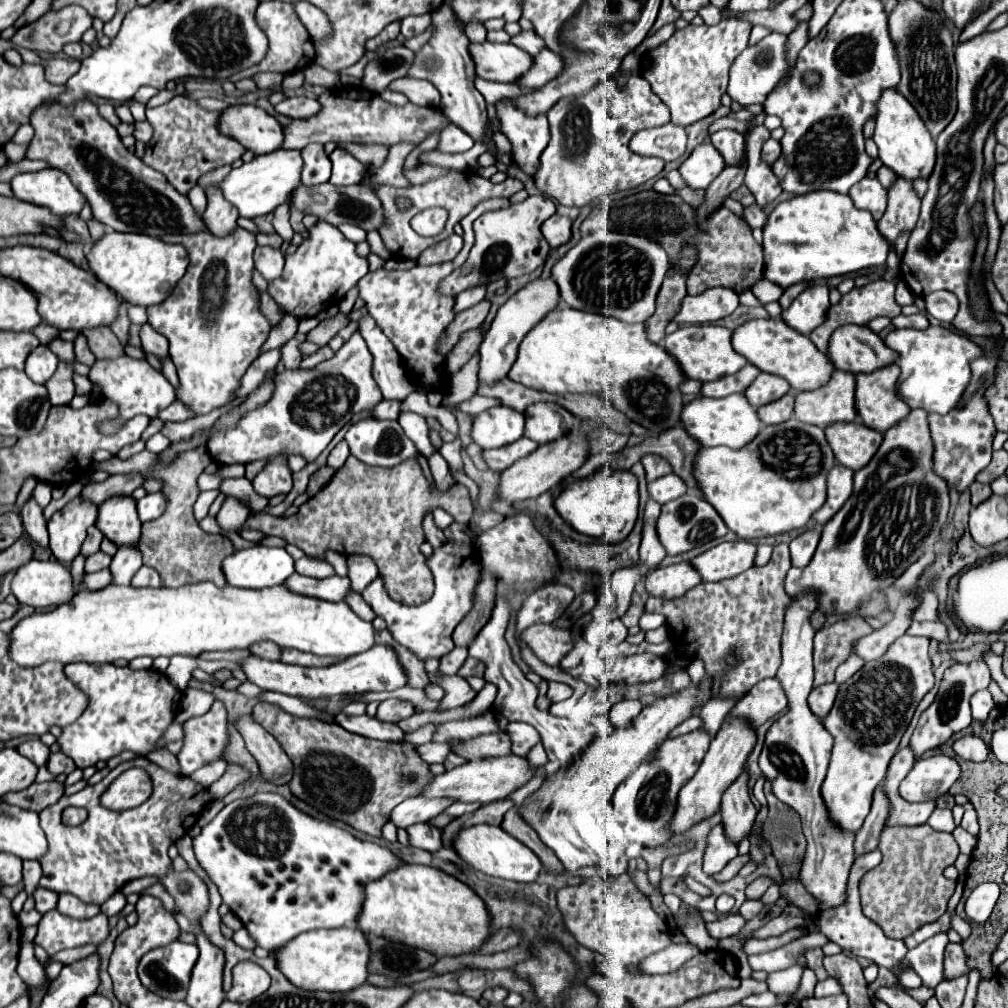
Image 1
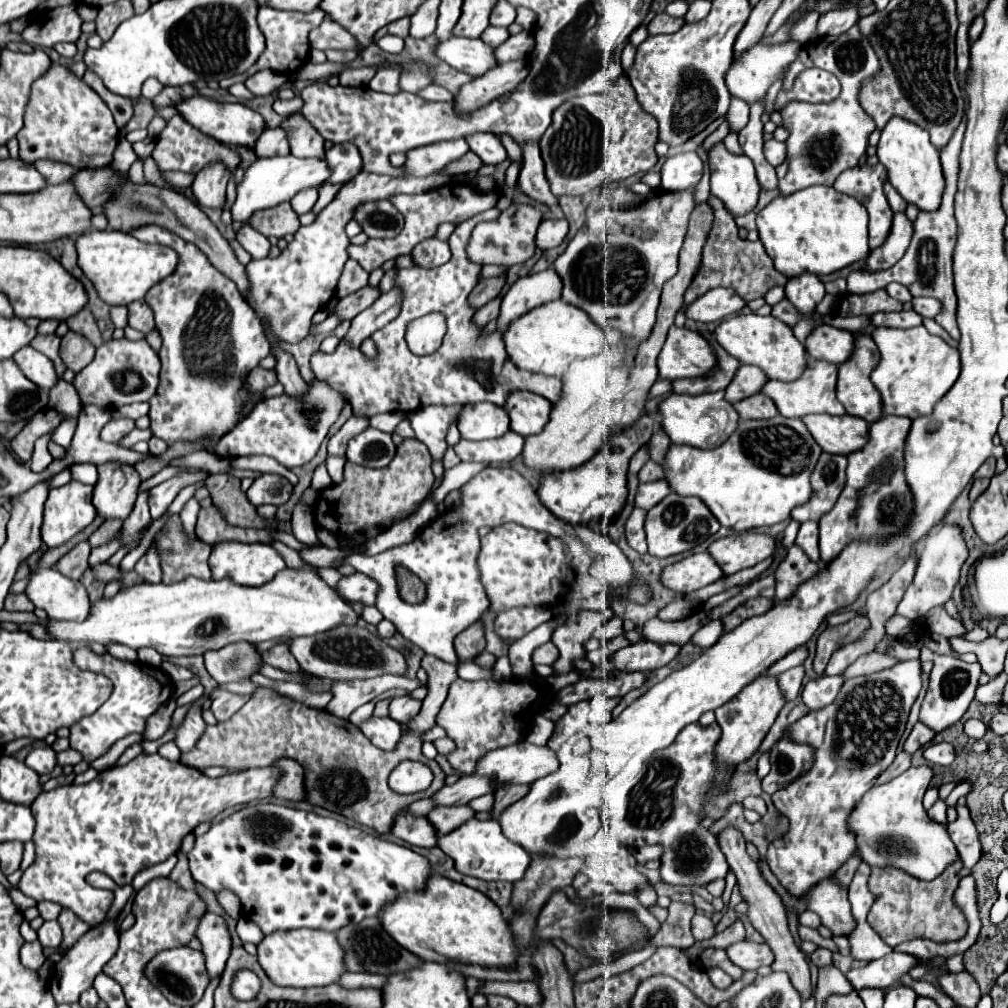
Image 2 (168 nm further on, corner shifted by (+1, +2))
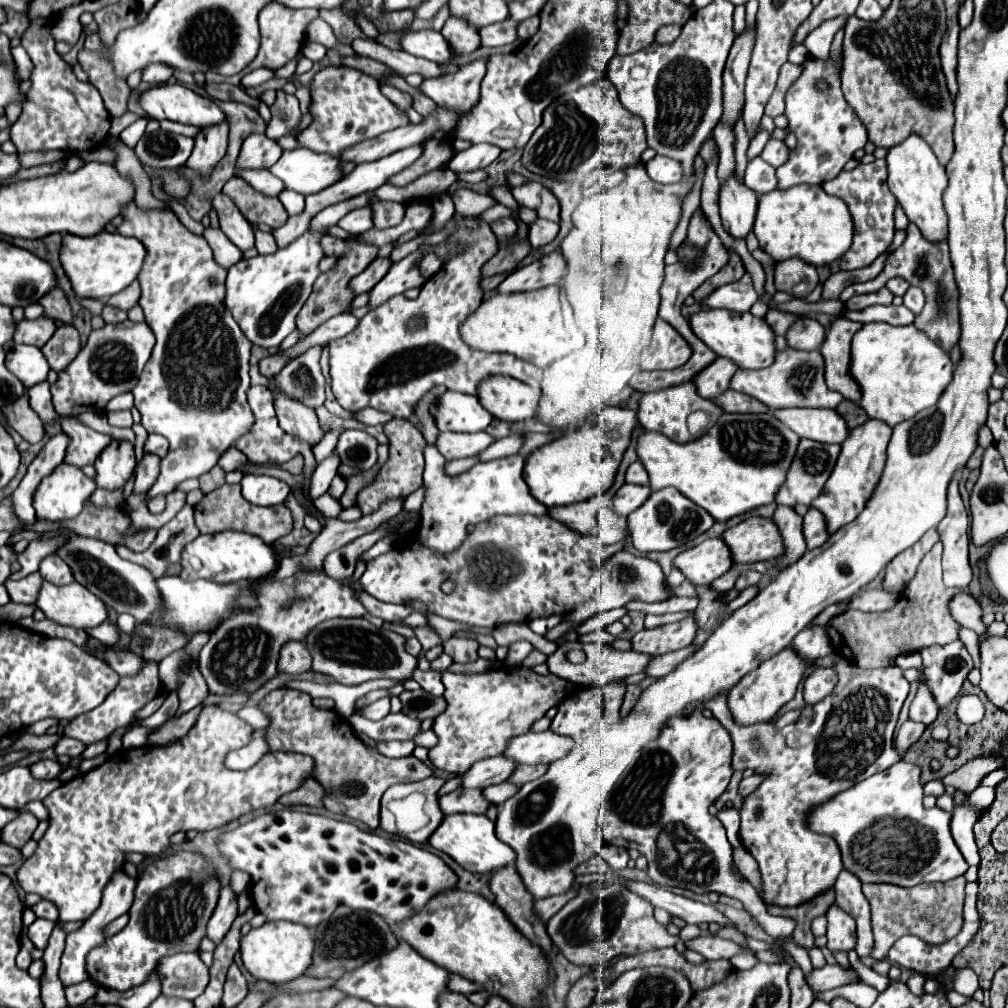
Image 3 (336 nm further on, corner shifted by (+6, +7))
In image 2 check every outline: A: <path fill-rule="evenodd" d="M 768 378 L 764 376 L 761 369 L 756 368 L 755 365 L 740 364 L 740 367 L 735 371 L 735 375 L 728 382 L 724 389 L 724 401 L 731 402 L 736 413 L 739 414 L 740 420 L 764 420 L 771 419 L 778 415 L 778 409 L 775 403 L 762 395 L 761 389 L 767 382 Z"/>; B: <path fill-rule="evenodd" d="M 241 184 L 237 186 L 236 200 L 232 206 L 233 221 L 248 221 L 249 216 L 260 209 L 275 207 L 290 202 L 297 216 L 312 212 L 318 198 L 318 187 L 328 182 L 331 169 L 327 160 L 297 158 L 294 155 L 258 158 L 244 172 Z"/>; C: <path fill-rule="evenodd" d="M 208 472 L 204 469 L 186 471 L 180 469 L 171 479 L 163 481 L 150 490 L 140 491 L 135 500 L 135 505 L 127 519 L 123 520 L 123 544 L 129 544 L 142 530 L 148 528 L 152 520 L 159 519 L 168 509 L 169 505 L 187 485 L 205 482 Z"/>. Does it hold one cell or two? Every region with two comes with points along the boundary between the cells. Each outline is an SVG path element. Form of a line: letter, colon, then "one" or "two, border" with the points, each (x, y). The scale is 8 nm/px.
A: two, border (760, 392), (744, 396), (732, 403)
B: two, border (317, 188), (305, 188), (297, 192), (290, 201)
C: two, border (150, 490), (147, 506), (149, 516), (152, 519)

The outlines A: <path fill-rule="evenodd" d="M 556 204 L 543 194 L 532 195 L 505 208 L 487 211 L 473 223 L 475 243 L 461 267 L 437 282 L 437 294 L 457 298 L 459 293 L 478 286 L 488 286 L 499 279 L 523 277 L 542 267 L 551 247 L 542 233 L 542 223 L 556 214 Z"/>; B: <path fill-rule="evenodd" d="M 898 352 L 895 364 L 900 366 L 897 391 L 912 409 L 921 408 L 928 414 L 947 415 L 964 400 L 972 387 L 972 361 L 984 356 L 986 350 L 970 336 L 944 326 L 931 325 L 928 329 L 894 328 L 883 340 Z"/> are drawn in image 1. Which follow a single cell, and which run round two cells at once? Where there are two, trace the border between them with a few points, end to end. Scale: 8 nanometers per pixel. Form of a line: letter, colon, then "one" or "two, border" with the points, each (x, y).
A: one
B: one

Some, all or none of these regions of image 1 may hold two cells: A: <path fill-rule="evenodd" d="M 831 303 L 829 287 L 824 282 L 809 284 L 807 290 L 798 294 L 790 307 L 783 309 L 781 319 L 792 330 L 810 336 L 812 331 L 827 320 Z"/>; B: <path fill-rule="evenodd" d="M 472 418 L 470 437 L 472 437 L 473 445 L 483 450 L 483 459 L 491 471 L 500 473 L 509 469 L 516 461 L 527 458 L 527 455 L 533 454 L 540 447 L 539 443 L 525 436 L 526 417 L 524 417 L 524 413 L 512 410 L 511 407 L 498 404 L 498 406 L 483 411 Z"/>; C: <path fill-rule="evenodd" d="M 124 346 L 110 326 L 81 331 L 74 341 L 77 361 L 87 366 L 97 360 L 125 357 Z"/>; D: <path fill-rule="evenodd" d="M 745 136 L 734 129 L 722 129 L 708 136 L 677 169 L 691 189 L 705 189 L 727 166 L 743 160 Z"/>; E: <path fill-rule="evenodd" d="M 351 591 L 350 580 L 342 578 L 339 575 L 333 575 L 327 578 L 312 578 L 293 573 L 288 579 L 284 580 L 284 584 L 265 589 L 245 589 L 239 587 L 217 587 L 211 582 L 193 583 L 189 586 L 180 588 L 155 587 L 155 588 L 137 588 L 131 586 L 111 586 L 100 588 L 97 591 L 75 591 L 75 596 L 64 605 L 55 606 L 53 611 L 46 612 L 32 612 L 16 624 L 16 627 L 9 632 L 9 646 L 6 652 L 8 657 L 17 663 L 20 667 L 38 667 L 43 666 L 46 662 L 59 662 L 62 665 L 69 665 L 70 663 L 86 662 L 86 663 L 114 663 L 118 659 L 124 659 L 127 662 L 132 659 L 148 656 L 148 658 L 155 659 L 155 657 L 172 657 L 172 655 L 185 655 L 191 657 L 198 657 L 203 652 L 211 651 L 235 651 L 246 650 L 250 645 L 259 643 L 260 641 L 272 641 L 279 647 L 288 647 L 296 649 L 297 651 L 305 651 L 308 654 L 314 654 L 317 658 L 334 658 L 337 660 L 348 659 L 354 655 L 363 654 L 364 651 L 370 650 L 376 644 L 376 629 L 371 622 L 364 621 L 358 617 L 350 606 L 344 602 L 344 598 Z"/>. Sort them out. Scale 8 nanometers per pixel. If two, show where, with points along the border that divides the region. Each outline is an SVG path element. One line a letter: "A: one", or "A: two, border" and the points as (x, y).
A: one
B: two, border (524, 437), (520, 437), (505, 446), (483, 450)
C: two, border (80, 332), (87, 339), (88, 348), (97, 359)
D: two, border (708, 138), (719, 152), (727, 165)
E: two, border (283, 586), (293, 592), (313, 598), (331, 601), (343, 600)

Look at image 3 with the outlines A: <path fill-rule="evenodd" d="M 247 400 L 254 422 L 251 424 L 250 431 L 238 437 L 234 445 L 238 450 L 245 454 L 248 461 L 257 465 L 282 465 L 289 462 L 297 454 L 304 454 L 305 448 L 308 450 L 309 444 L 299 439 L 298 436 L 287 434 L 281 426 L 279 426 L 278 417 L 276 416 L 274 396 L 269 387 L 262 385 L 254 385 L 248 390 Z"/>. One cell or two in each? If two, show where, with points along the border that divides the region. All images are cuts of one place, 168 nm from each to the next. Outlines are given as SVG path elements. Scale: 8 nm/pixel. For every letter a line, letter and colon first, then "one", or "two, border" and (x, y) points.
A: one

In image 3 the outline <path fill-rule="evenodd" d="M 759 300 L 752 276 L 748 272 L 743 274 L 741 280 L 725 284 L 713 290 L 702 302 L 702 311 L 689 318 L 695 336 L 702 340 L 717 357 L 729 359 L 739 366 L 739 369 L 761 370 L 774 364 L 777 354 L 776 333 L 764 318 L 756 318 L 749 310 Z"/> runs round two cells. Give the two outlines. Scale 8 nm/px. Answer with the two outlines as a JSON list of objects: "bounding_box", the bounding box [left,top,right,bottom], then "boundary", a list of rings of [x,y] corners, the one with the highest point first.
[{"bounding_box":[702,272,759,313],"boundary":[[[745,272],[741,280],[713,290],[711,295],[706,296],[702,306],[707,309],[726,309],[746,313],[758,300],[759,296],[752,283],[752,276]]]},{"bounding_box":[689,308,777,370],"boundary":[[[703,308],[689,318],[689,324],[695,336],[714,351],[717,357],[729,359],[739,369],[761,370],[774,364],[777,335],[764,318],[756,318],[750,312]]]}]

